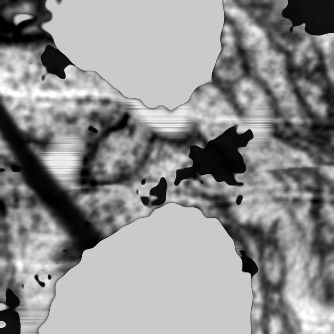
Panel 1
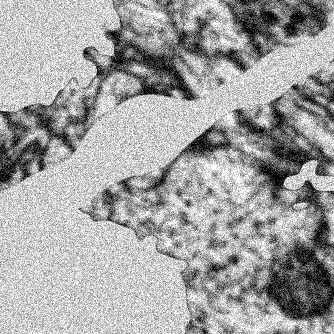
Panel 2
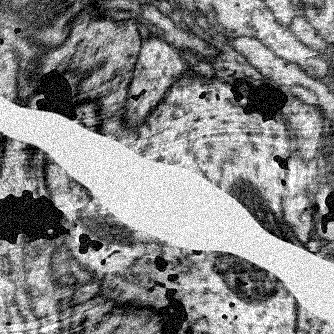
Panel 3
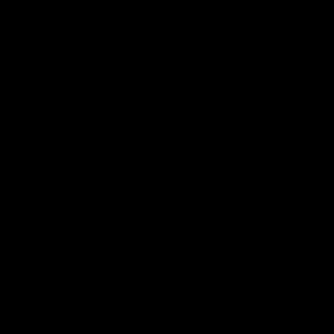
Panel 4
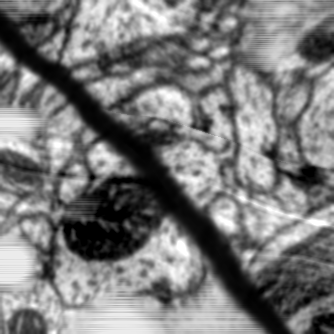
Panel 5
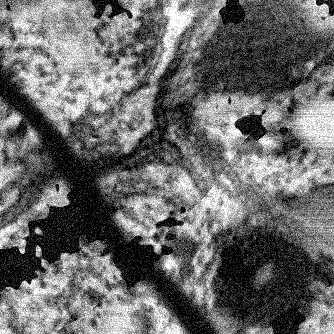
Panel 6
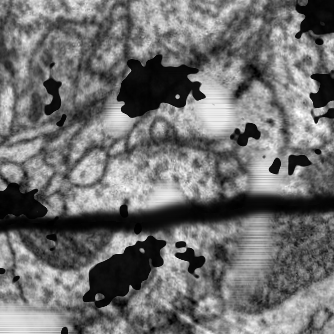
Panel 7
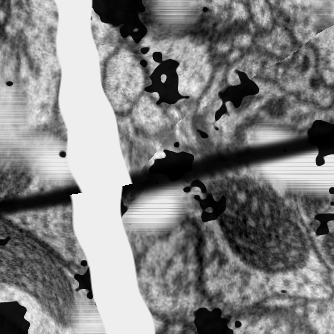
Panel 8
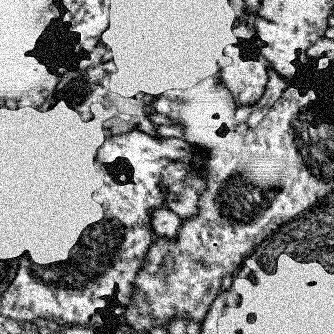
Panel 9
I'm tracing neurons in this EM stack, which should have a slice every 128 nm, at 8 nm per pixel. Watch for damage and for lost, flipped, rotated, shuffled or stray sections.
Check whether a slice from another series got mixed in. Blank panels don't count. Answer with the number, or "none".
6

